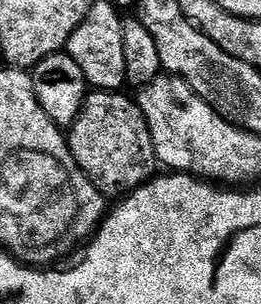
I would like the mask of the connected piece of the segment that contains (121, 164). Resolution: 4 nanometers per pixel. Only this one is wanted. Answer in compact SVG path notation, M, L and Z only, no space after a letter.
M115 90L102 91L90 91L86 95L84 108L70 126L67 141L73 158L96 181L100 192L111 198L125 196L154 177L157 155L146 118L136 101Z

